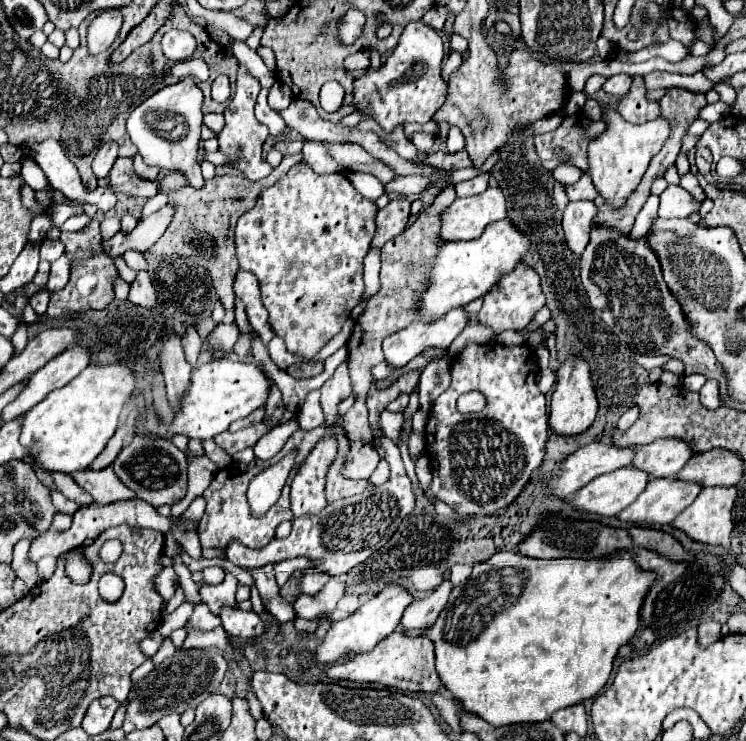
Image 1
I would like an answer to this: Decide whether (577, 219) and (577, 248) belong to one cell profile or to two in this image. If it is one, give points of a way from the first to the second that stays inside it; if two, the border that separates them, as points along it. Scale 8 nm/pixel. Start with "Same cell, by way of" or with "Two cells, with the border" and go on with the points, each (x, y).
Same cell, by way of (577, 234)

